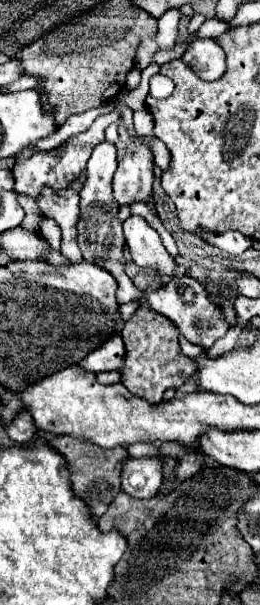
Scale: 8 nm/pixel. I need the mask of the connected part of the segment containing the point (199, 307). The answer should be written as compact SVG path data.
M172 276L168 284L160 286L156 292L146 294L146 302L154 312L170 318L188 342L198 344L202 348L210 348L218 338L222 338L228 332L228 324L220 314L218 306L206 296L202 284L190 276Z

